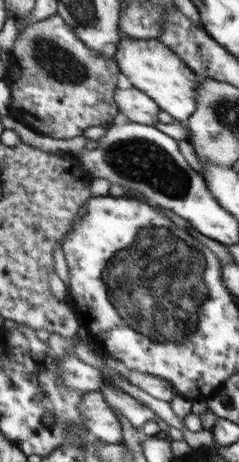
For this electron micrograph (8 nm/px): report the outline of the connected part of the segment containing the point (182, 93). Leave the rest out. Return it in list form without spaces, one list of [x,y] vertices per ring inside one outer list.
[[[122,37],[118,42],[114,63],[134,88],[146,93],[162,111],[172,115],[174,120],[186,121],[194,113],[200,77],[158,39]]]

